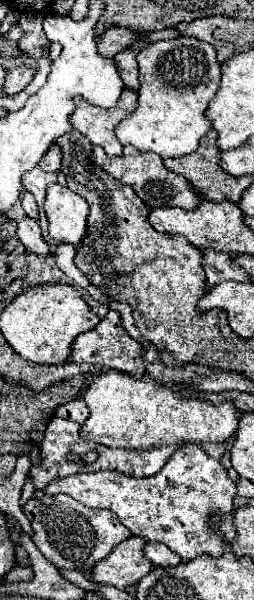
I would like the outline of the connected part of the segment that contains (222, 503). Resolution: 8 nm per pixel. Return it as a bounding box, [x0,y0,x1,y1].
[44,445,236,561]

